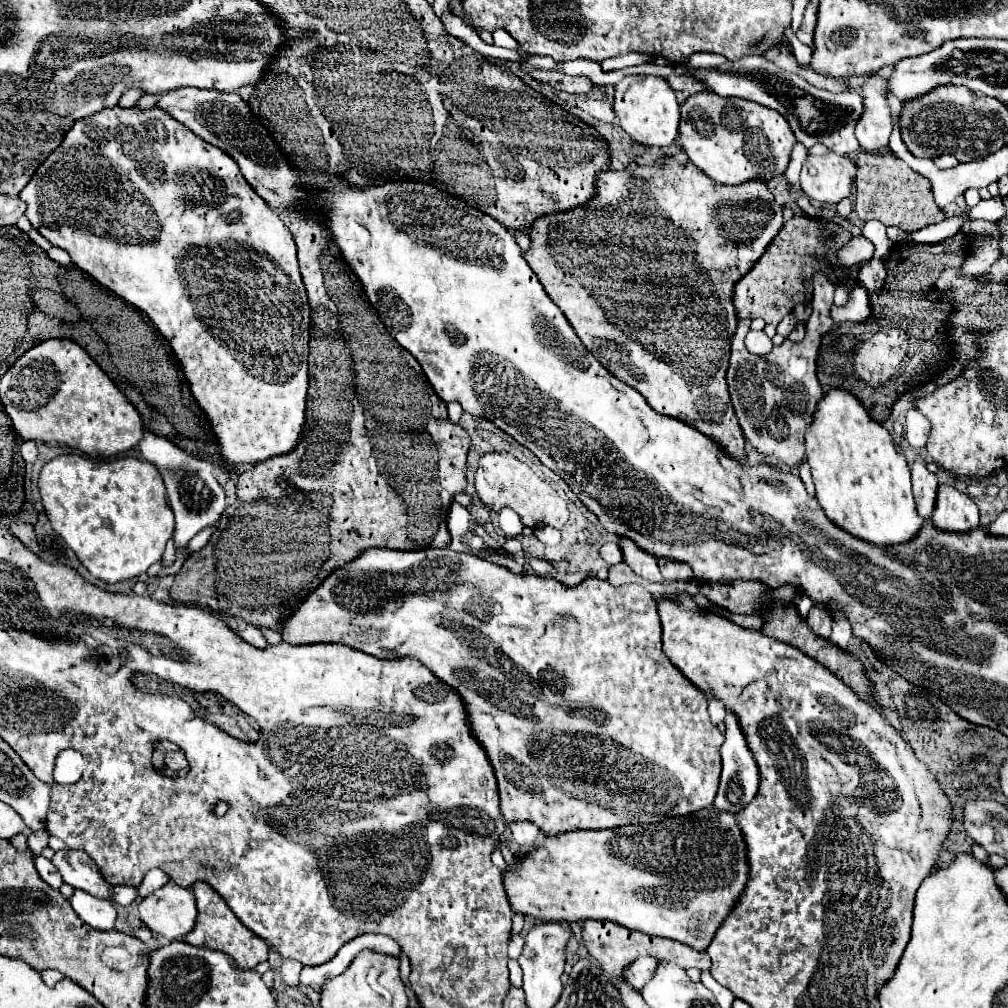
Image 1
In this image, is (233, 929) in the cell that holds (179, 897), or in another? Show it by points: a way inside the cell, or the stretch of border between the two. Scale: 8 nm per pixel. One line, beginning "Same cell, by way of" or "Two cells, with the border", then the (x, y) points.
Two cells, with the border (182, 941), (182, 939), (195, 927), (195, 922), (198, 914), (195, 895), (193, 894), (192, 889)

